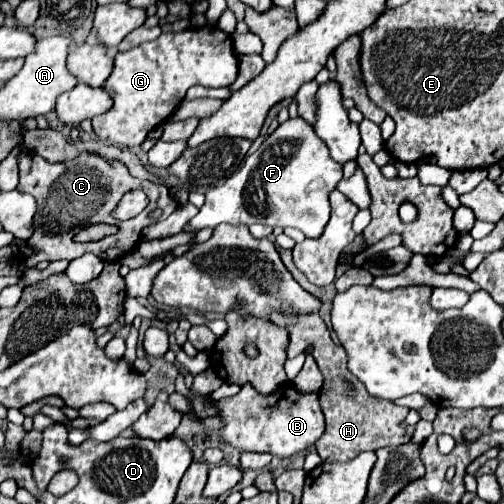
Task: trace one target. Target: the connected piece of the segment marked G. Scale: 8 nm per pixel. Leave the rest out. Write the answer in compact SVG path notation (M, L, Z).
M202 26L202 28L188 28L178 34L162 34L158 40L146 42L130 52L116 54L114 70L110 78L104 82L104 90L112 96L114 106L104 116L96 116L92 120L94 132L104 144L112 144L112 146L118 144L126 148L140 146L152 128L156 128L158 124L166 122L168 116L172 116L172 112L178 108L178 104L182 102L190 86L202 84L212 88L218 88L218 86L224 88L224 86L230 86L236 80L236 76L238 76L238 58L232 46L232 36L222 32L220 28Z

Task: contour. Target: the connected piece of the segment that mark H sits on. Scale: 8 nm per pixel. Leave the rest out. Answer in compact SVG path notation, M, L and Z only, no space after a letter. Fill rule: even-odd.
M274 314L272 322L284 328L290 336L288 358L295 357L308 345L314 344L314 358L324 378L320 389L320 406L326 416L326 432L316 444L318 454L324 462L350 462L354 456L358 456L364 450L378 450L382 446L400 446L410 440L412 434L400 426L408 414L408 408L396 406L390 400L370 396L360 380L350 380L346 350L342 348L342 344L332 342L330 330L326 328L326 322L318 314L312 316ZM346 382L352 384L352 392L346 392Z

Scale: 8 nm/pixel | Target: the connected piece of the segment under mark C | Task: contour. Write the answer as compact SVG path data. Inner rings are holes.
M24 154L20 158L20 184L18 184L20 192L32 194L36 198L38 204L38 212L34 218L34 234L26 240L28 246L32 248L32 254L28 258L22 260L22 264L26 268L36 266L38 262L44 260L74 260L86 252L96 254L100 260L104 262L112 262L118 260L122 256L126 256L130 252L130 248L134 250L138 240L140 240L140 228L144 228L142 224L146 224L144 216L154 210L156 206L164 210L164 218L170 216L176 210L176 200L168 200L168 188L154 184L150 180L140 180L128 174L126 166L120 162L110 162L104 160L100 156L94 154L80 154L78 158L70 160L70 162L60 162L60 164L48 164L42 156L38 154ZM138 184L142 184L142 190L148 194L150 204L148 208L128 220L128 222L120 222L112 216L112 212L116 210L122 192L134 190L138 188ZM98 222L108 222L120 228L118 234L114 236L106 236L98 242L76 242L74 236L78 234L78 230L82 226L92 226Z

